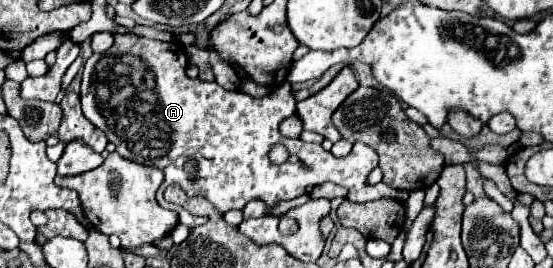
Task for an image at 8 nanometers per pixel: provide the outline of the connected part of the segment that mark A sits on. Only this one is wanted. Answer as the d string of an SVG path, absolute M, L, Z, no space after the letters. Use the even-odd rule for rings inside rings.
M113 33L115 43L111 49L99 55L91 55L83 65L83 83L81 83L81 105L83 115L101 131L105 131L107 139L115 143L117 153L129 161L157 167L165 171L173 163L183 163L185 159L197 159L199 173L197 181L191 183L185 173L177 179L177 183L183 183L183 191L191 195L205 197L217 213L227 211L241 211L249 201L259 199L265 203L267 209L275 209L283 201L291 201L297 195L309 193L315 185L321 185L325 181L337 183L349 191L349 199L355 203L373 201L381 197L391 197L405 201L407 191L391 189L383 183L369 185L367 175L375 169L377 153L363 145L355 143L353 151L345 159L333 157L329 151L325 151L321 145L305 143L301 139L287 139L279 133L279 123L285 117L291 117L295 111L295 97L289 81L273 87L273 91L261 99L251 97L243 91L227 91L217 83L203 83L201 79L191 79L185 75L185 69L189 65L189 59L181 45L177 43L165 43L147 39L135 33ZM281 143L289 149L289 159L283 165L273 165L267 157L267 151L271 145Z

